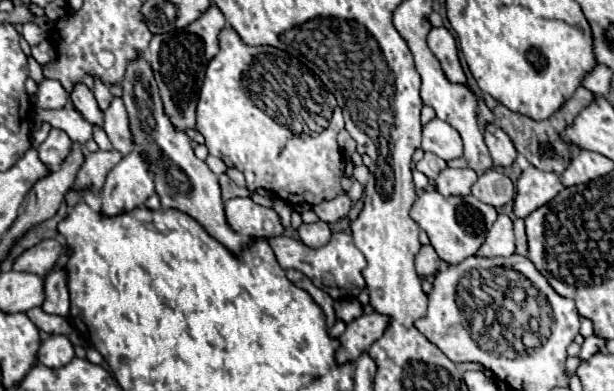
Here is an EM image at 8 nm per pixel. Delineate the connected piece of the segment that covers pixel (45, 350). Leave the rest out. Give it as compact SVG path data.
M50 335L46 341L42 341L38 351L38 363L52 369L70 363L72 357L74 357L74 345L66 335Z

